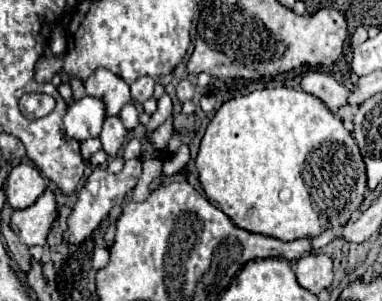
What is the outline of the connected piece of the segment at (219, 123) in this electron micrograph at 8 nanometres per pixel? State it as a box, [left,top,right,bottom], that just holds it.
[196,87,366,241]

